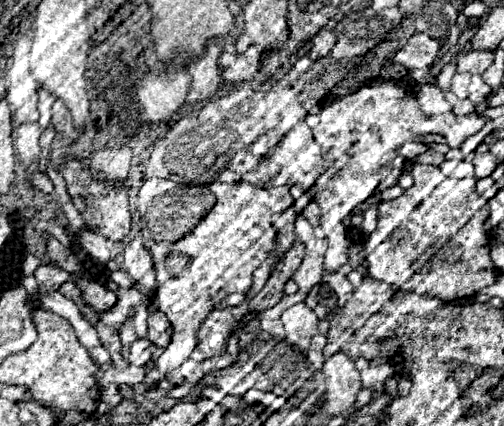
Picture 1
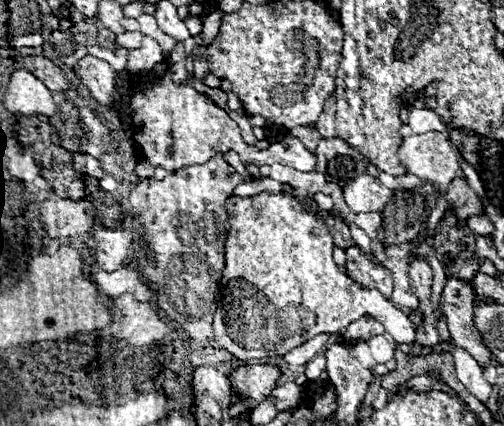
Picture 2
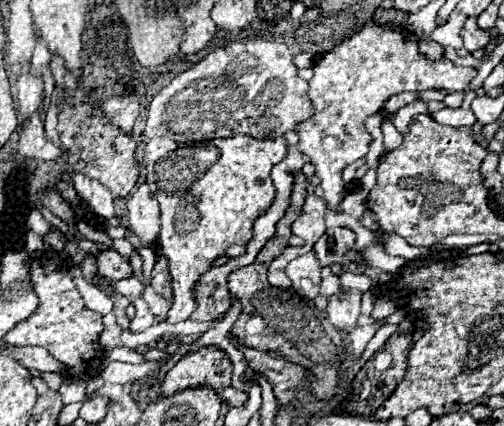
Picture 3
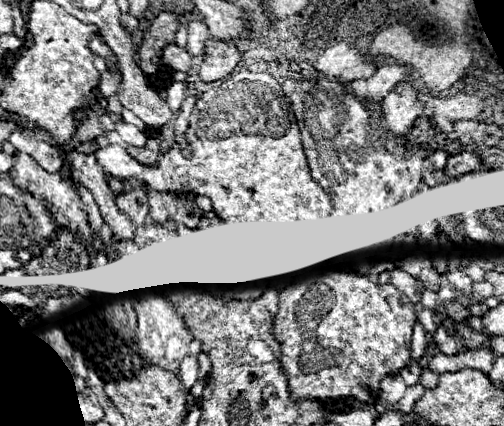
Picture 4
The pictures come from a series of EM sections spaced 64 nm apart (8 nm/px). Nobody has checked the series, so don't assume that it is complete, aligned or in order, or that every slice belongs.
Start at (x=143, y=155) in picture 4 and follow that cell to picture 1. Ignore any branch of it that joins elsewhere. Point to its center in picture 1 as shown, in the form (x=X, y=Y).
(x=160, y=332)

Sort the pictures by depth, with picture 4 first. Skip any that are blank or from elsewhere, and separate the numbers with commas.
4, 2, 1, 3

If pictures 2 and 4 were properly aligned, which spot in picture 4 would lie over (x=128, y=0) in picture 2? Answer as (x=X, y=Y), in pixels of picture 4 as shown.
(x=502, y=312)

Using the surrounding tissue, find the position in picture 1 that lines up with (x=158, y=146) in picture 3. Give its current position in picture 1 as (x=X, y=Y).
(x=158, y=188)

